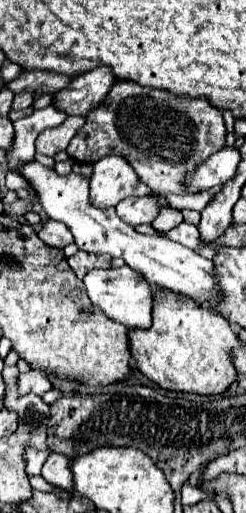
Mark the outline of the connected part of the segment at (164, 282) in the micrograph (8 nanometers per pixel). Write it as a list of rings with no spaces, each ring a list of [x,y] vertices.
[[[32,160],[30,164],[18,164],[16,172],[28,180],[48,218],[64,222],[70,228],[74,242],[80,250],[90,254],[110,254],[112,258],[124,258],[124,262],[130,268],[142,272],[152,286],[168,288],[192,300],[210,300],[218,304],[220,294],[216,292],[218,282],[212,276],[214,268],[212,260],[206,260],[198,256],[194,250],[168,238],[136,232],[130,224],[118,220],[114,208],[94,208],[90,204],[90,188],[88,188],[90,178],[78,176],[74,172],[68,176],[60,176],[56,170],[42,166],[36,160]]]

